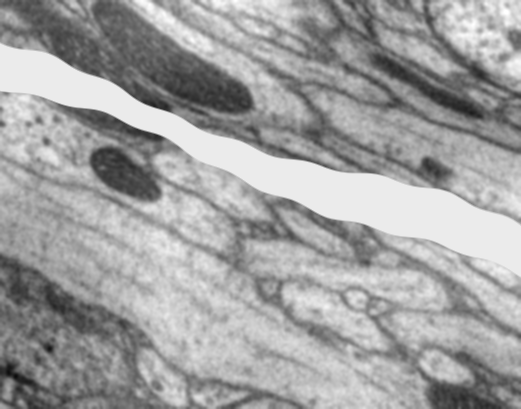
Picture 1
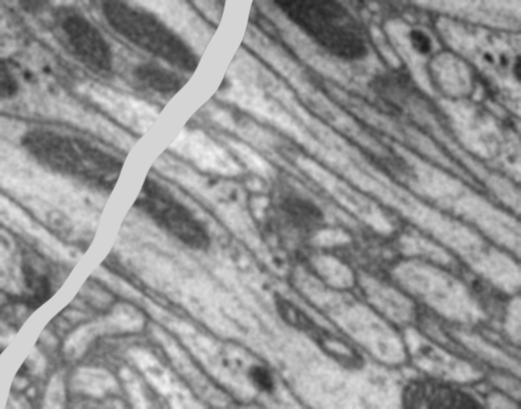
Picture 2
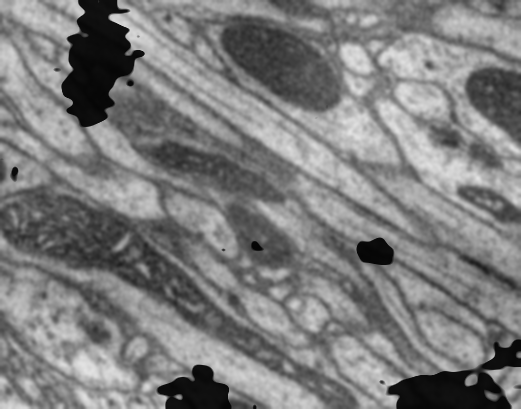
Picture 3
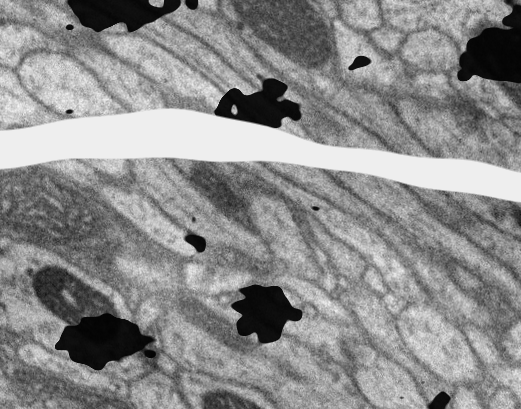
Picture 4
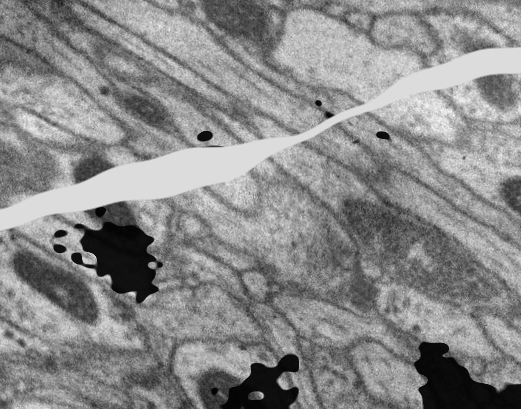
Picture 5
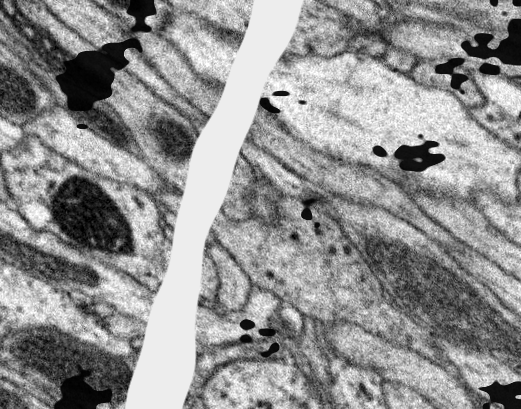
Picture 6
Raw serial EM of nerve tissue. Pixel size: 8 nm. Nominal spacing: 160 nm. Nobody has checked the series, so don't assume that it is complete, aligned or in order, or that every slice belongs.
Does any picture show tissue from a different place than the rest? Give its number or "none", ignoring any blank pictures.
none

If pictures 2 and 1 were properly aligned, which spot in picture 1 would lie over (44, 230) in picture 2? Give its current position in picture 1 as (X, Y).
(65, 294)

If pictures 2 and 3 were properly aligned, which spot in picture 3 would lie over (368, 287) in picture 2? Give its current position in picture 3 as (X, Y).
(353, 325)

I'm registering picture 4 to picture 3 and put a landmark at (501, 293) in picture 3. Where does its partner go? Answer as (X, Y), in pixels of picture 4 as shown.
(488, 282)

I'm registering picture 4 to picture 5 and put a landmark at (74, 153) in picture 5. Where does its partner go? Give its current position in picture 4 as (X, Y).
(108, 202)

